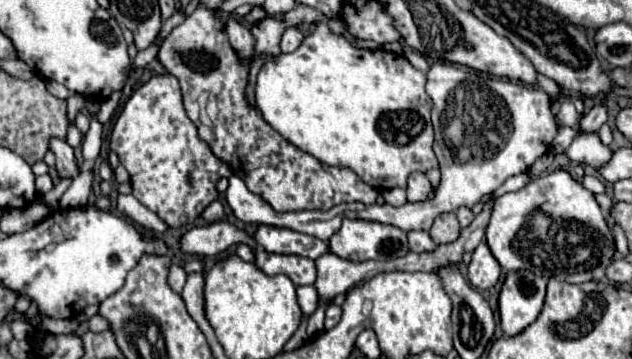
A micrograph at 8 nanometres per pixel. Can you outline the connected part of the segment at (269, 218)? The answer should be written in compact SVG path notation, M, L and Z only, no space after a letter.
M434 63L426 77L426 93L434 103L434 151L442 171L442 181L440 187L434 191L434 199L420 203L407 202L402 207L394 207L388 203L340 203L330 211L316 209L278 213L262 197L254 195L240 177L232 175L228 179L226 201L234 215L244 223L290 229L326 241L340 229L344 217L388 223L402 231L430 231L438 215L456 213L458 207L472 209L476 203L482 201L482 197L498 189L508 177L528 171L536 159L548 153L558 127L550 111L550 97L540 87L526 87L522 83L496 79L468 67L452 67L450 63Z

